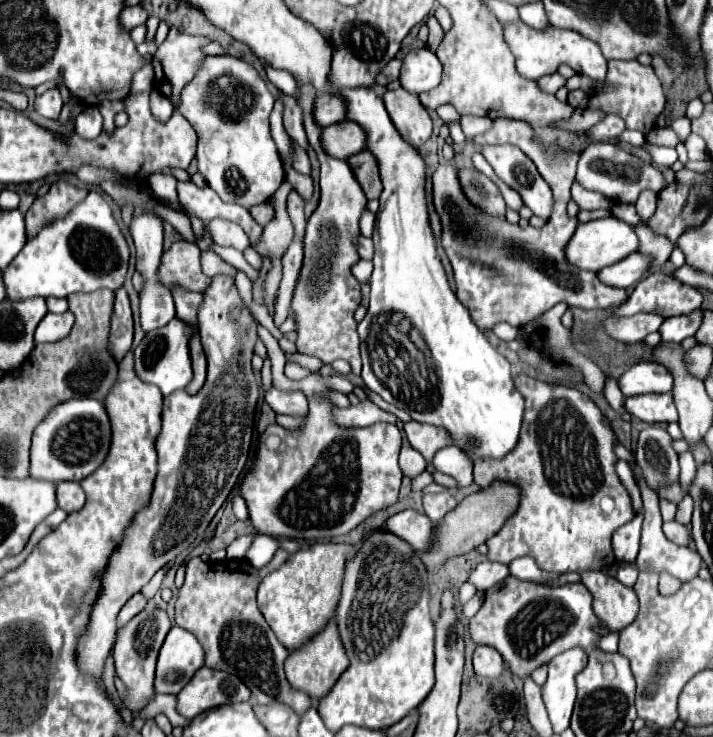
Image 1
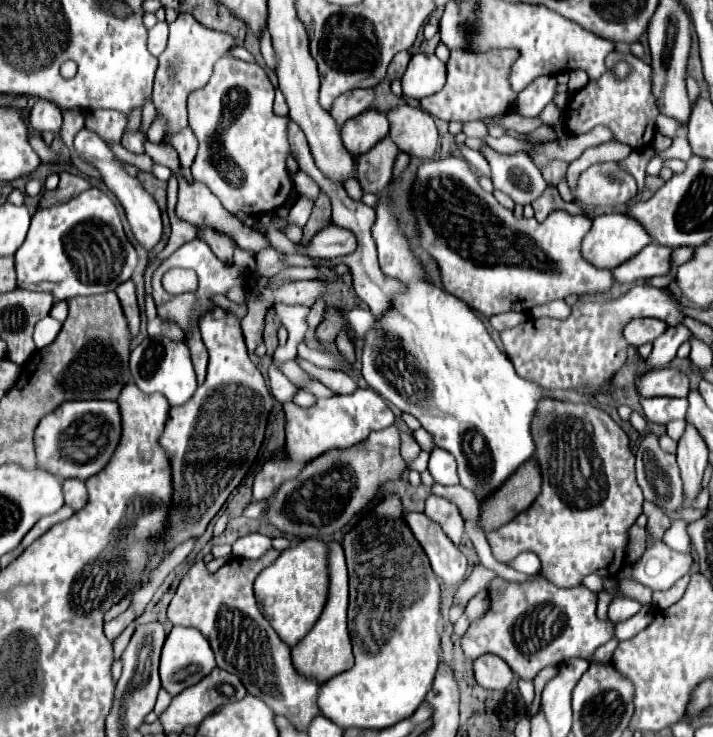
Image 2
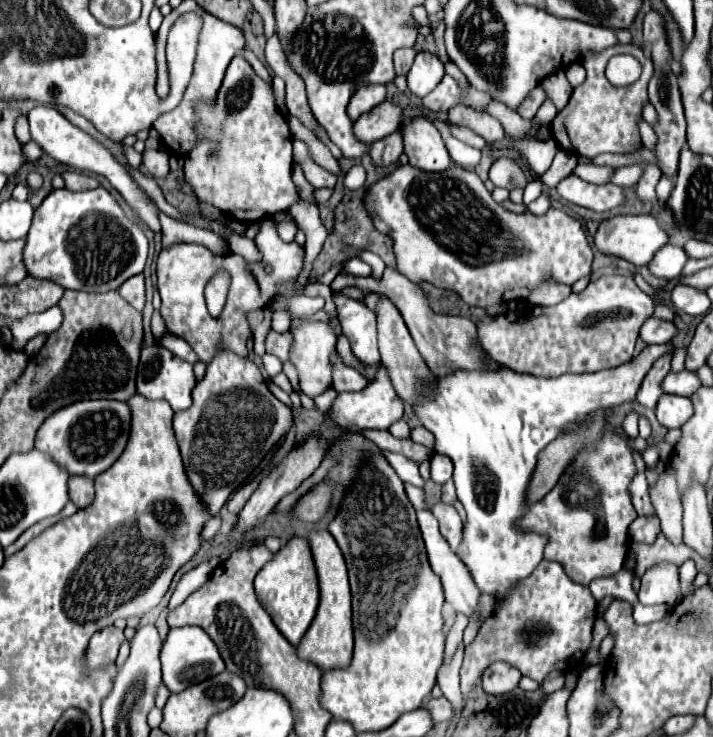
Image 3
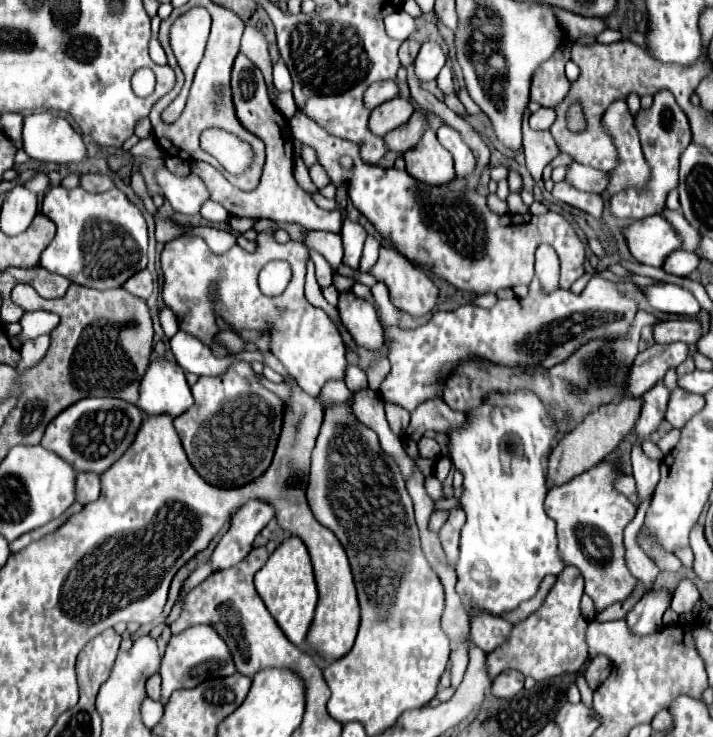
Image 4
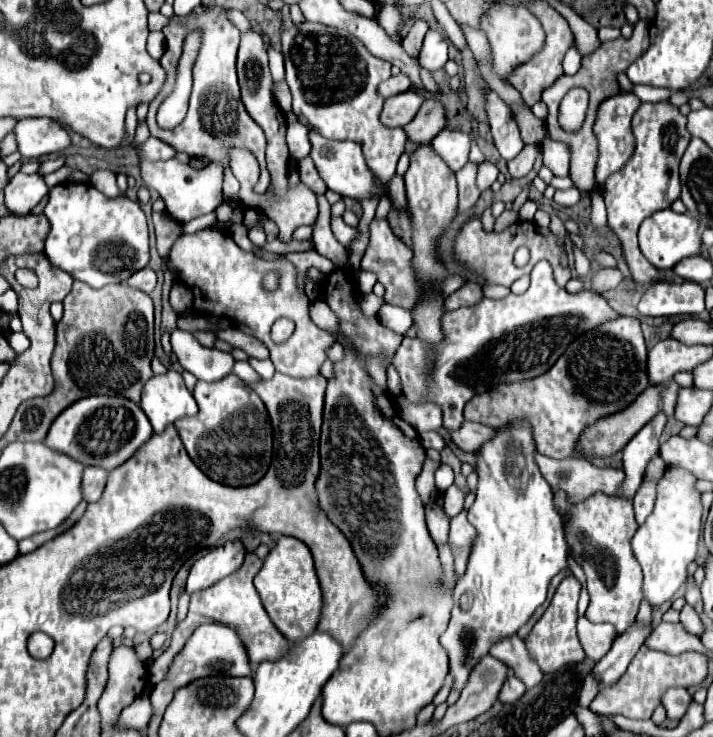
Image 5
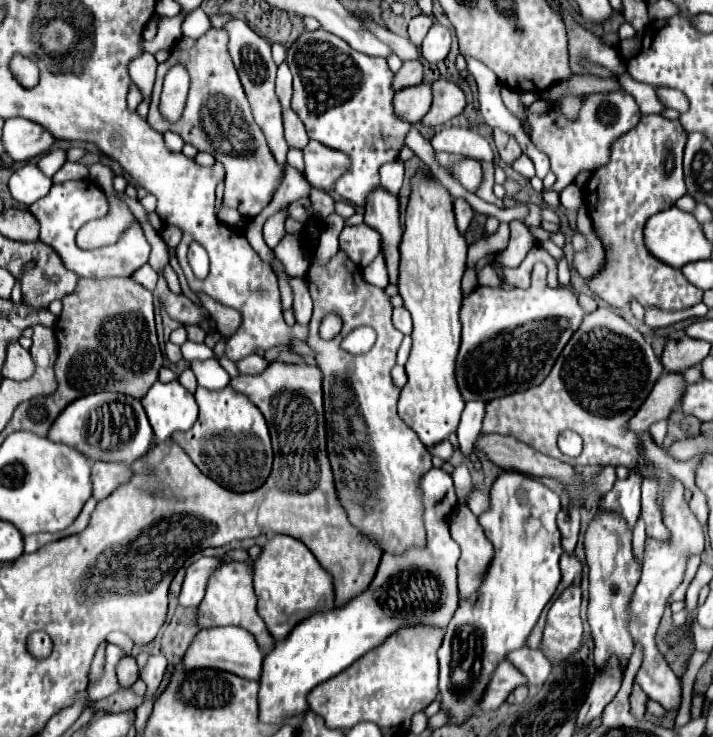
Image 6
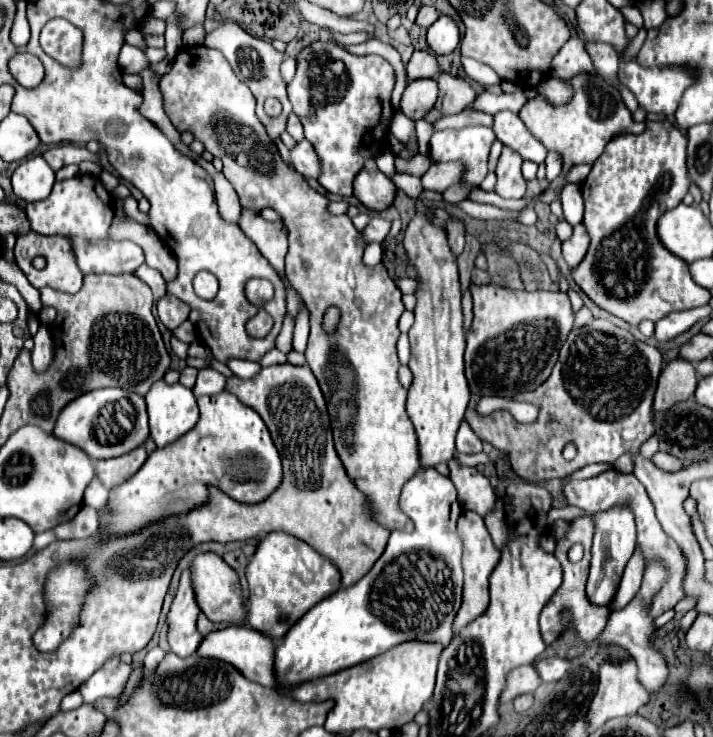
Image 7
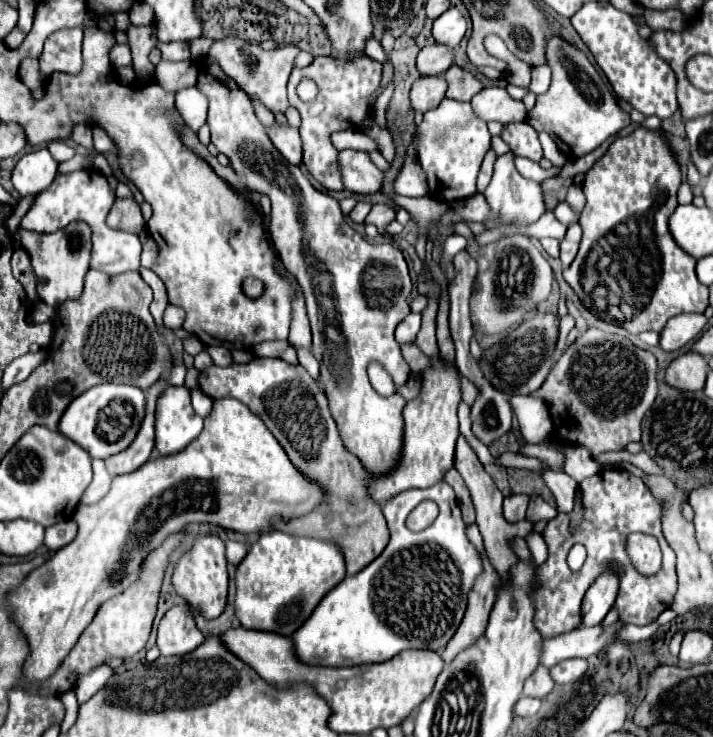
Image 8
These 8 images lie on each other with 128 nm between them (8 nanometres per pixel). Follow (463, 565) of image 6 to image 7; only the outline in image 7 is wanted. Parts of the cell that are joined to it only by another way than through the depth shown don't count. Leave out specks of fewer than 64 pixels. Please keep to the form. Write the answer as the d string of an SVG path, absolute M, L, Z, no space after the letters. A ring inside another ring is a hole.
M462 512L460 520L458 520L458 532L460 538L464 542L464 598L462 598L462 608L456 614L452 632L460 634L460 630L464 626L468 626L472 620L476 620L478 616L484 614L484 610L488 608L488 576L492 574L492 570L496 568L498 560L500 560L500 552L496 550L496 546L492 544L492 538L484 526L484 520L480 516L476 516L476 512Z

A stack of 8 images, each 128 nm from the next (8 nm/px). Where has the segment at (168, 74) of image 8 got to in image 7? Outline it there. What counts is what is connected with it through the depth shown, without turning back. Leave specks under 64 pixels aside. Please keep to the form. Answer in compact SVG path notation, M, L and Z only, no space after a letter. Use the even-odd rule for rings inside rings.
M242 208L242 216L240 216L238 224L240 224L242 232L256 244L260 254L272 264L272 268L282 278L286 278L284 256L288 250L288 240L286 240L284 226L278 222L264 220L260 216L260 212L250 210L250 208ZM290 282L284 286L284 290L286 290L286 310L288 310L288 316L290 316L292 320L296 320L296 316L298 316L300 310L304 308L304 300L302 300L300 292L298 292Z

